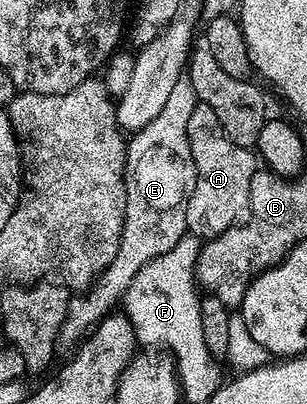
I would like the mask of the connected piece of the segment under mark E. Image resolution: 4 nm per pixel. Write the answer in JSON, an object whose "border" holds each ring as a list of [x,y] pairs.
{"border":[[[189,76],[176,78],[160,114],[129,137],[126,146],[126,205],[120,248],[98,279],[81,294],[71,295],[68,314],[60,326],[62,344],[68,345],[79,333],[84,336],[121,301],[132,278],[152,258],[167,252],[187,233],[188,198],[196,182],[196,166],[188,146],[188,118],[199,103]]]}

